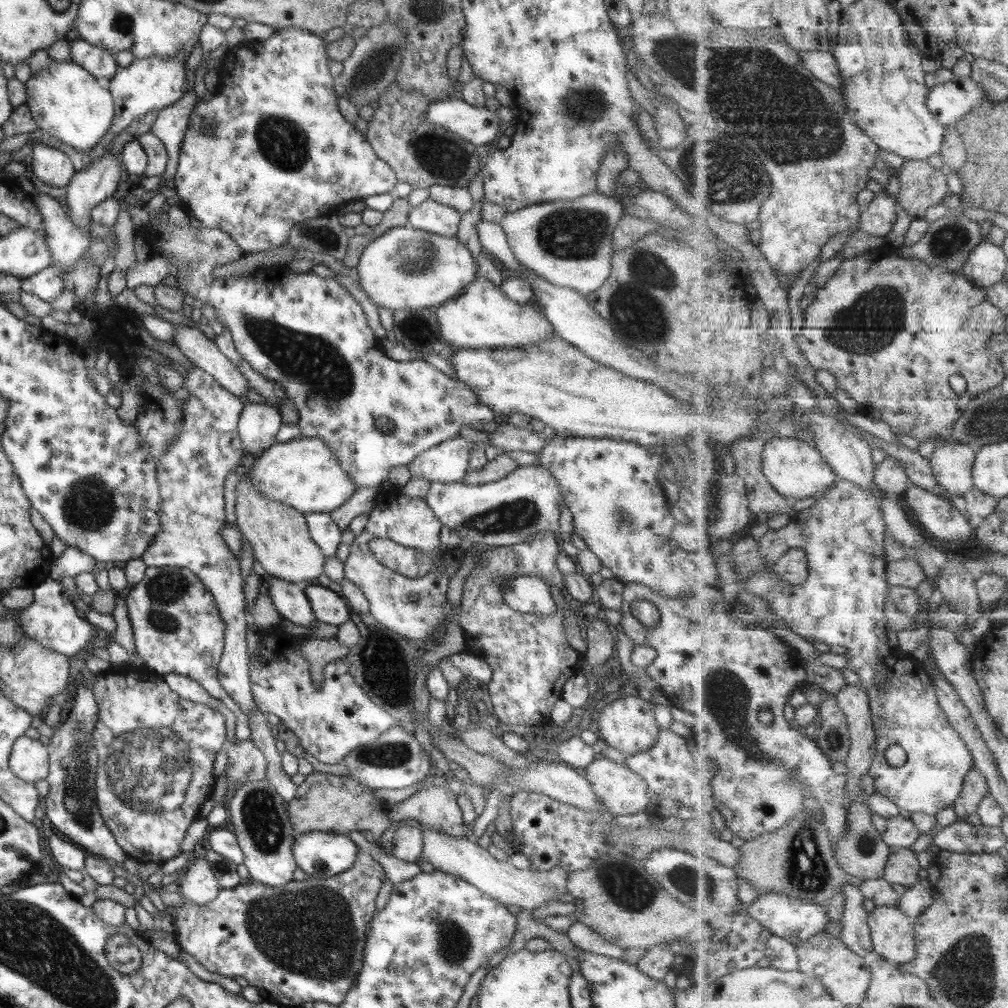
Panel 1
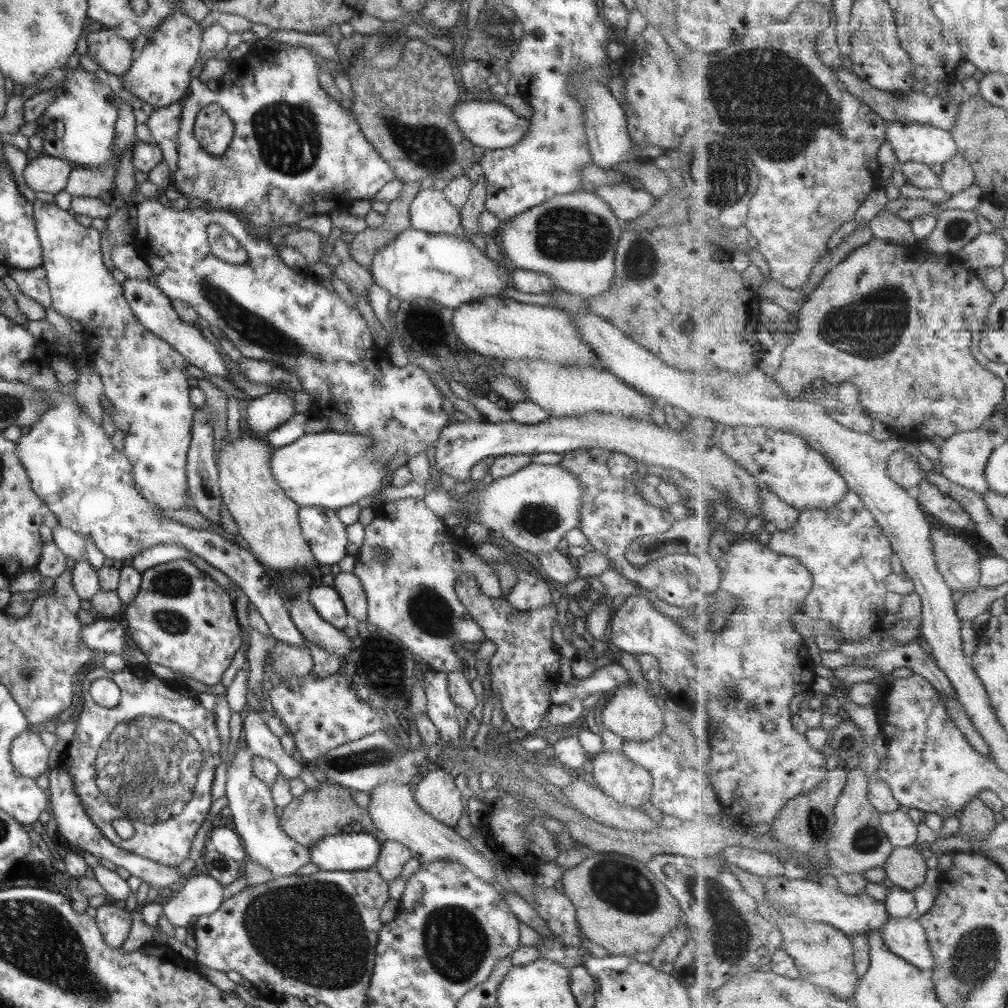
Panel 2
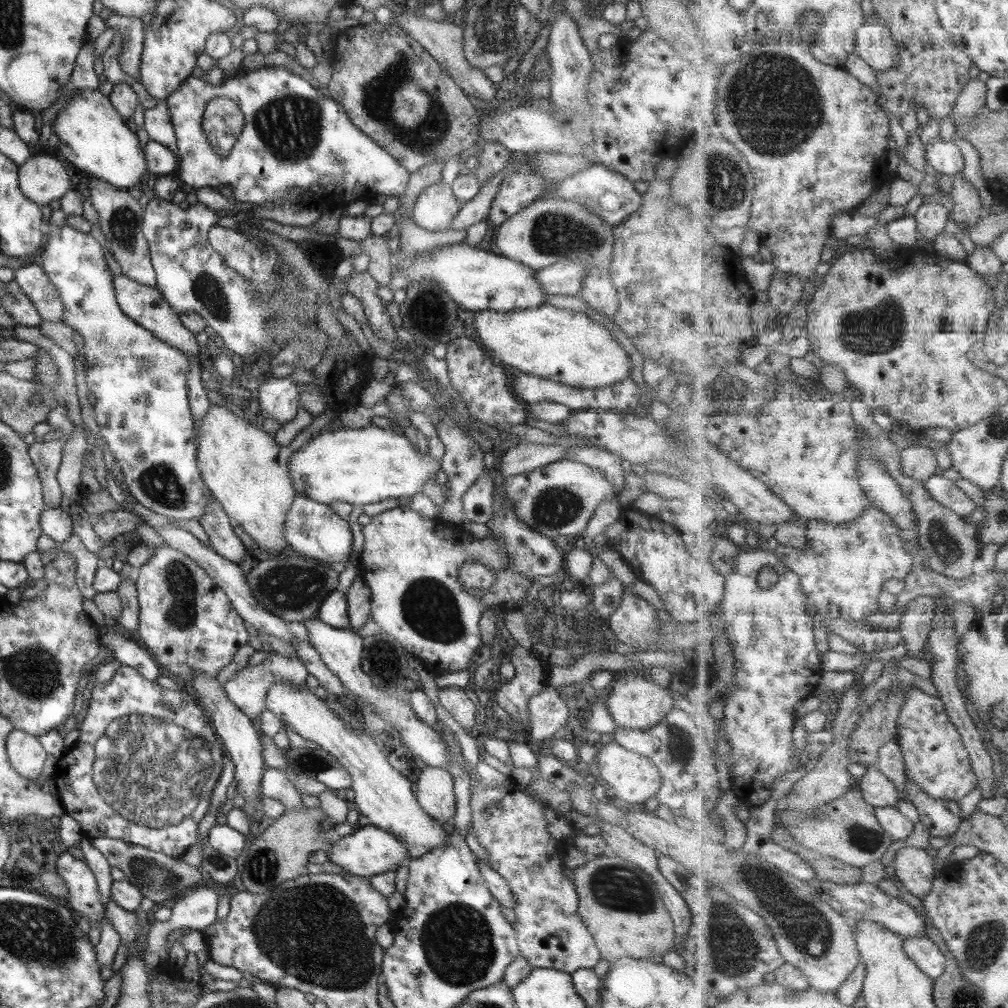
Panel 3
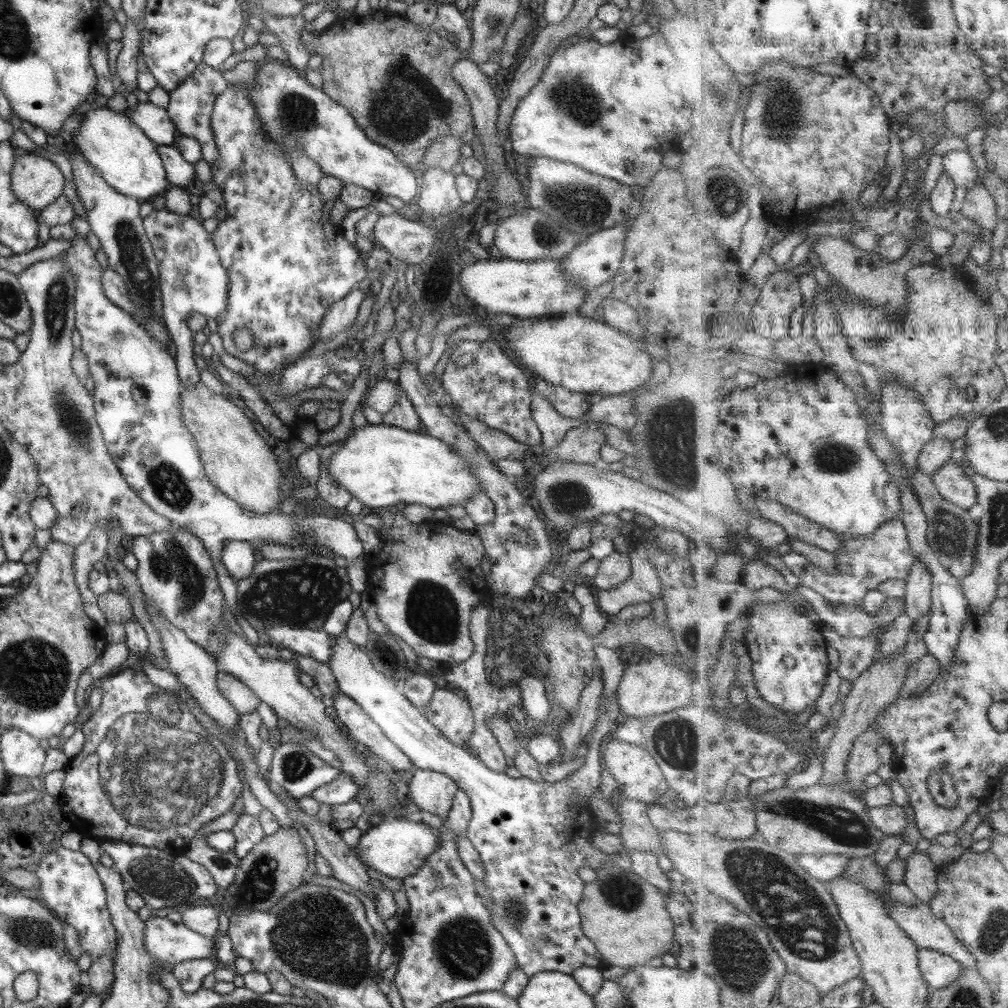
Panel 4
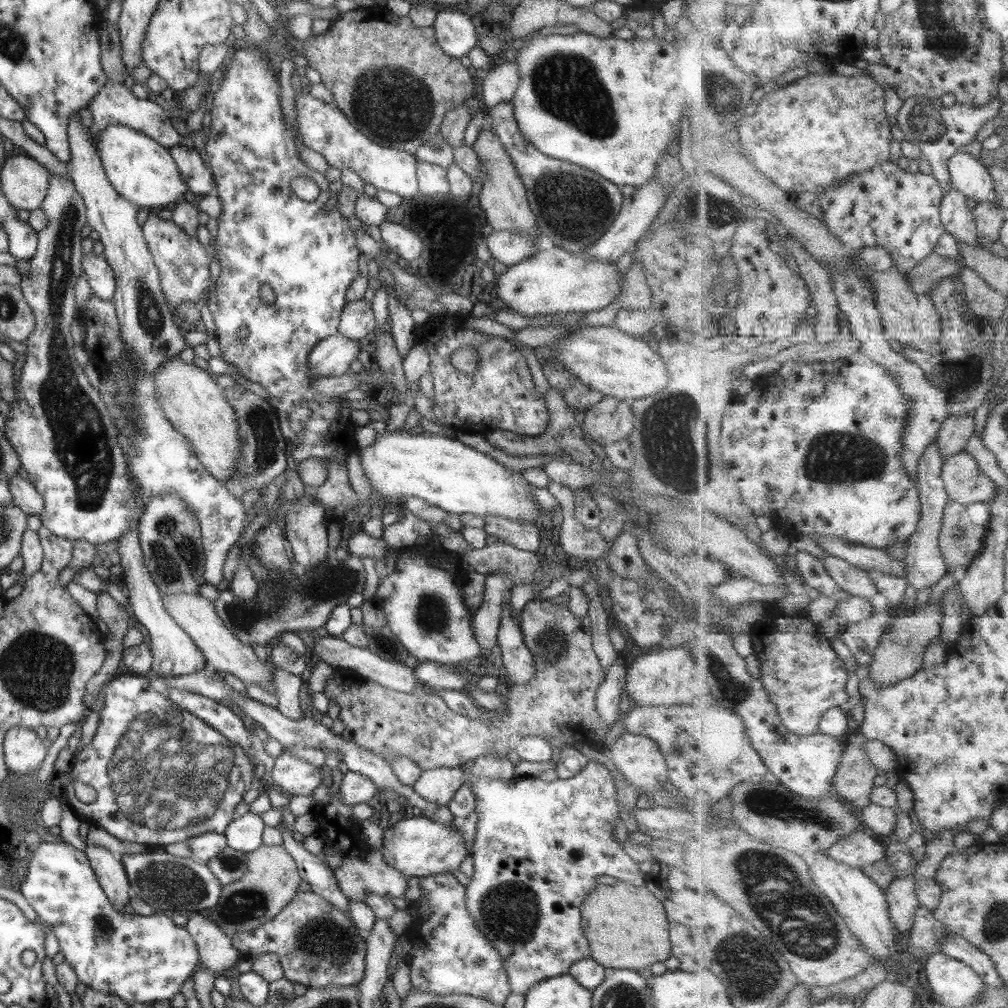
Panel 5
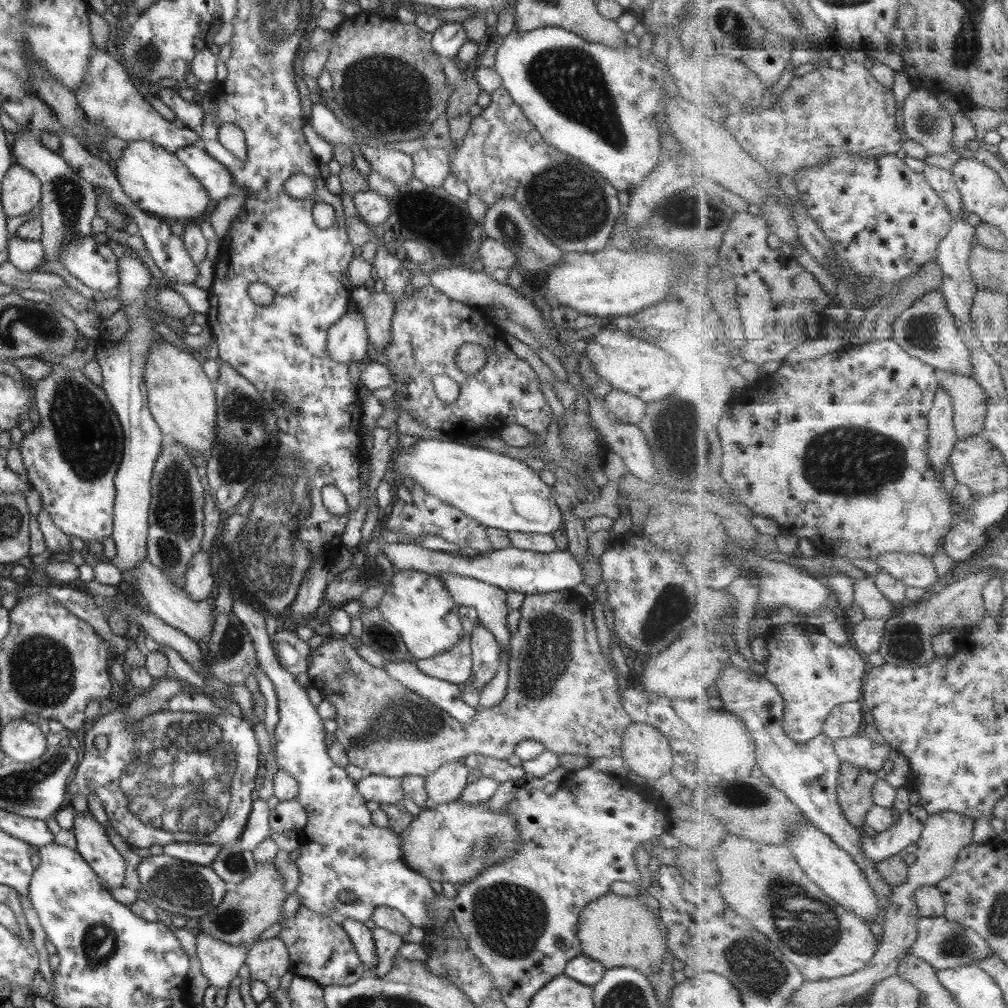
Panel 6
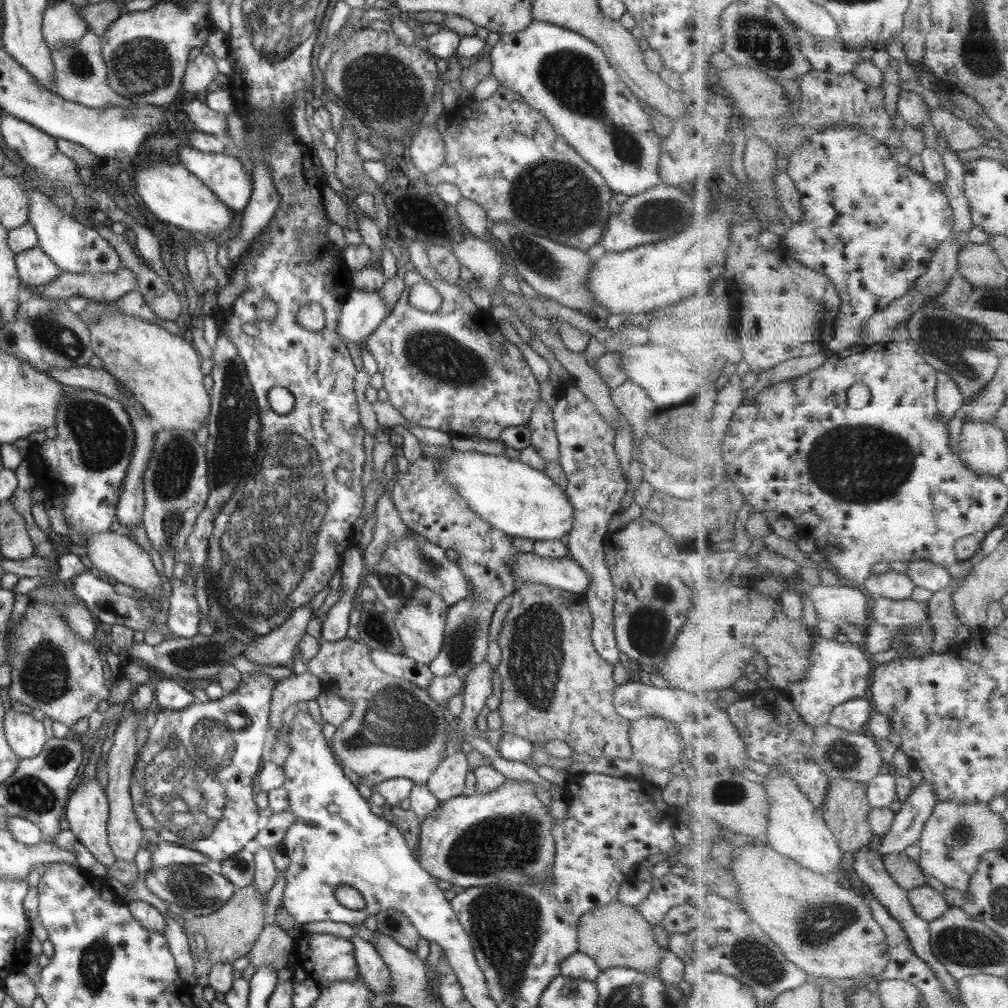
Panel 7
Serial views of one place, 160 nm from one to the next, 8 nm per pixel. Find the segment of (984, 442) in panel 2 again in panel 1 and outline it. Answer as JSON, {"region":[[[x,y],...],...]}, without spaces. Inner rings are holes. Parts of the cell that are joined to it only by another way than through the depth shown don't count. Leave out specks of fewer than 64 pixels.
{"region":[[[965,442],[936,446],[930,458],[933,475],[949,495],[964,496],[975,488],[974,470],[978,452]]]}

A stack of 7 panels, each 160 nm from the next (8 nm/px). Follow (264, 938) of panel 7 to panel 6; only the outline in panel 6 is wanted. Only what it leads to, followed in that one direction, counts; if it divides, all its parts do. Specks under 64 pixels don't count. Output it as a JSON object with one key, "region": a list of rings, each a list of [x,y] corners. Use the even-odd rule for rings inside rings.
{"region":[[[274,937],[250,946],[244,965],[249,968],[250,978],[263,982],[269,992],[277,990],[279,979],[290,969],[286,947]]]}

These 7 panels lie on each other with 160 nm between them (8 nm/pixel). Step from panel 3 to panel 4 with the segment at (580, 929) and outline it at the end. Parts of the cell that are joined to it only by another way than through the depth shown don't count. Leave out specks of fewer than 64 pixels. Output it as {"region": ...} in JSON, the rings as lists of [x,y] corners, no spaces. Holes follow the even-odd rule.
{"region":[[[359,607],[352,610],[351,616],[347,621],[345,630],[343,634],[335,637],[332,637],[332,651],[328,656],[328,661],[326,665],[329,667],[331,674],[334,676],[336,686],[338,690],[343,694],[346,694],[348,697],[351,697],[351,700],[354,700],[357,703],[365,715],[373,721],[379,728],[380,731],[387,737],[387,740],[390,740],[408,759],[413,767],[413,769],[421,769],[421,770],[429,770],[437,773],[441,773],[447,775],[457,786],[461,789],[469,799],[470,809],[471,809],[471,818],[468,822],[468,827],[466,830],[465,837],[466,839],[473,845],[473,848],[476,850],[479,855],[480,861],[484,866],[484,876],[483,883],[486,886],[489,896],[491,898],[491,907],[485,908],[487,910],[487,914],[489,915],[489,922],[495,928],[495,931],[501,934],[504,942],[509,946],[512,954],[516,960],[516,968],[519,969],[519,972],[523,972],[527,978],[531,977],[533,974],[543,973],[543,972],[557,972],[560,974],[571,975],[573,970],[580,968],[581,966],[589,966],[591,968],[602,967],[603,960],[601,955],[597,953],[597,950],[594,948],[594,945],[582,934],[580,930],[580,917],[577,910],[577,904],[581,901],[582,897],[582,888],[584,882],[577,877],[576,870],[581,866],[587,866],[593,870],[611,865],[612,867],[617,867],[618,869],[629,871],[630,862],[627,857],[627,854],[623,854],[618,857],[614,857],[611,859],[606,859],[607,854],[604,854],[598,848],[595,848],[591,842],[589,841],[589,828],[587,828],[587,820],[591,820],[591,830],[595,832],[597,830],[598,825],[593,821],[592,816],[588,812],[588,800],[589,794],[593,792],[593,790],[598,789],[599,784],[599,773],[602,770],[601,765],[599,764],[599,753],[601,753],[601,748],[604,743],[601,743],[601,739],[607,737],[607,732],[609,730],[609,726],[613,722],[616,721],[617,715],[619,714],[619,708],[616,706],[616,697],[615,692],[614,696],[608,700],[608,702],[604,702],[604,700],[599,700],[602,702],[601,708],[603,708],[603,713],[601,715],[596,716],[595,725],[593,725],[593,729],[589,732],[590,740],[585,742],[586,746],[586,755],[584,757],[584,763],[578,769],[574,770],[569,776],[565,779],[561,779],[554,783],[548,783],[547,781],[541,782],[533,782],[529,778],[525,778],[520,776],[519,778],[509,778],[505,773],[498,773],[492,770],[489,770],[483,762],[481,762],[475,755],[472,755],[468,749],[465,749],[463,746],[455,746],[451,741],[448,741],[432,724],[427,721],[427,718],[423,718],[423,714],[418,708],[413,708],[412,703],[410,703],[401,693],[399,688],[399,682],[394,681],[394,679],[390,679],[384,677],[380,672],[373,670],[371,662],[369,662],[369,657],[366,655],[364,645],[369,639],[370,631],[365,623],[365,617],[363,617],[363,613],[359,609]],[[571,807],[574,807],[575,810],[580,810],[579,815],[576,819],[571,817]]]}

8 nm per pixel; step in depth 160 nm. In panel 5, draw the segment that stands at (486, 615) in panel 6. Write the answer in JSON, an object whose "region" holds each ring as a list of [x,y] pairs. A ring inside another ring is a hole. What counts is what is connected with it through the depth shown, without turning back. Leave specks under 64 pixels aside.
{"region":[[[507,602],[502,604],[496,642],[501,654],[501,663],[508,677],[508,683],[522,684],[529,682],[534,675],[536,666],[534,656],[523,642],[520,628],[513,623],[511,609]]]}

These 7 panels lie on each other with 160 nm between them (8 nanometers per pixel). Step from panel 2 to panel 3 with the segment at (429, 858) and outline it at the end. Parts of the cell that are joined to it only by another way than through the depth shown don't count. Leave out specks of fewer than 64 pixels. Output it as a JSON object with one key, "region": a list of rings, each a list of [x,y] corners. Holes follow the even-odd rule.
{"region":[[[286,680],[272,683],[264,698],[265,709],[285,724],[285,728],[289,727],[302,739],[314,742],[318,748],[335,757],[351,775],[350,788],[354,792],[357,810],[367,818],[368,824],[394,834],[404,844],[410,859],[417,859],[436,846],[441,846],[448,839],[448,834],[436,820],[423,812],[413,796],[409,779],[389,765],[389,758],[381,753],[381,748],[373,743],[366,732],[353,729],[350,724],[341,721],[321,699],[309,691],[295,691],[289,684]]]}

